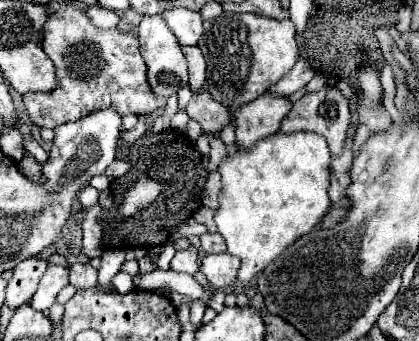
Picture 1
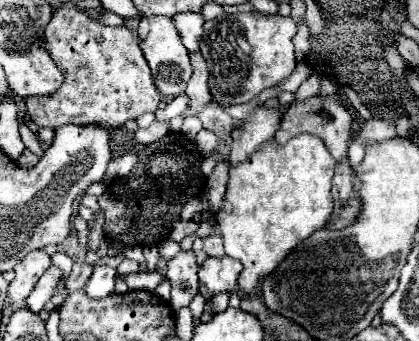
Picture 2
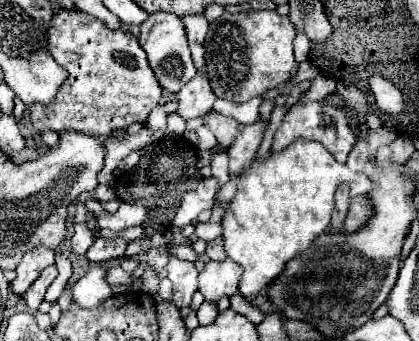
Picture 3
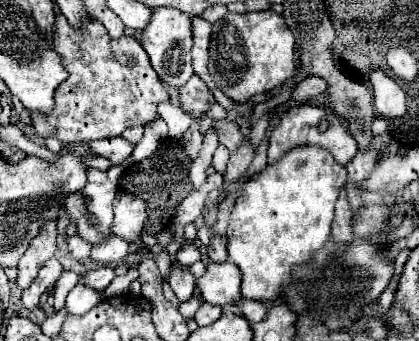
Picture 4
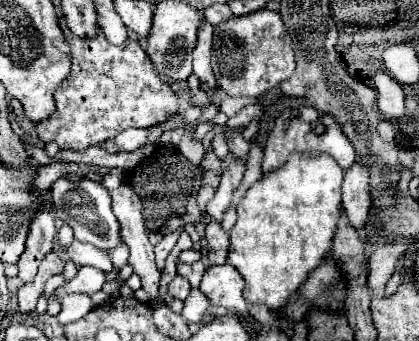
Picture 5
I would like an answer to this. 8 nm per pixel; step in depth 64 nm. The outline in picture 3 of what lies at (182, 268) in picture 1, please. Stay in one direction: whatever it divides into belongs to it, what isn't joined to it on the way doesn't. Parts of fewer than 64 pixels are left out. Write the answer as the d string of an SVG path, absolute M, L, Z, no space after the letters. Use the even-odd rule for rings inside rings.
M174 258L168 262L168 278L174 286L174 306L190 306L192 294L198 290L198 270L194 262Z

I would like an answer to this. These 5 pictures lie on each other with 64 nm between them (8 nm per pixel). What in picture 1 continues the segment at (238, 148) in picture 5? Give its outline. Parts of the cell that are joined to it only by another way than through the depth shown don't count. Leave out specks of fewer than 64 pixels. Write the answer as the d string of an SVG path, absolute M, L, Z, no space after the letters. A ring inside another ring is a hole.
M206 90L194 92L194 96L186 104L186 112L192 120L196 120L202 126L204 132L220 132L226 126L230 114L220 102L212 100L212 96L208 96Z

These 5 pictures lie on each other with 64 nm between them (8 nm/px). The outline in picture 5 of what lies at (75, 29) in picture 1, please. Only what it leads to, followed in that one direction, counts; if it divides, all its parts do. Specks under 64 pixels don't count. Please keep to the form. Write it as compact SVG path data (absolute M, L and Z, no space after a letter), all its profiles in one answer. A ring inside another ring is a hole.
M64 16L60 18L60 28L64 32L64 40L70 44L72 66L70 66L70 76L54 92L54 100L56 100L54 114L48 120L36 124L36 132L42 142L56 142L60 148L72 148L82 152L88 146L102 144L108 138L116 138L126 128L150 128L162 124L168 114L178 112L176 94L154 70L154 64L150 62L148 54L144 52L138 40L128 38L122 46L114 46L108 44L102 32L98 32L92 40L78 40L78 36L72 36L70 28L66 26Z

